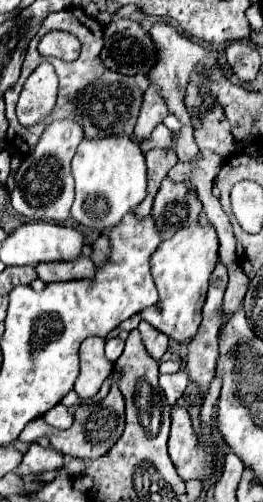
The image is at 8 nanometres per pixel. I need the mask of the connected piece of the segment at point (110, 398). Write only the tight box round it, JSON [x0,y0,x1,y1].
[19,384,125,460]

